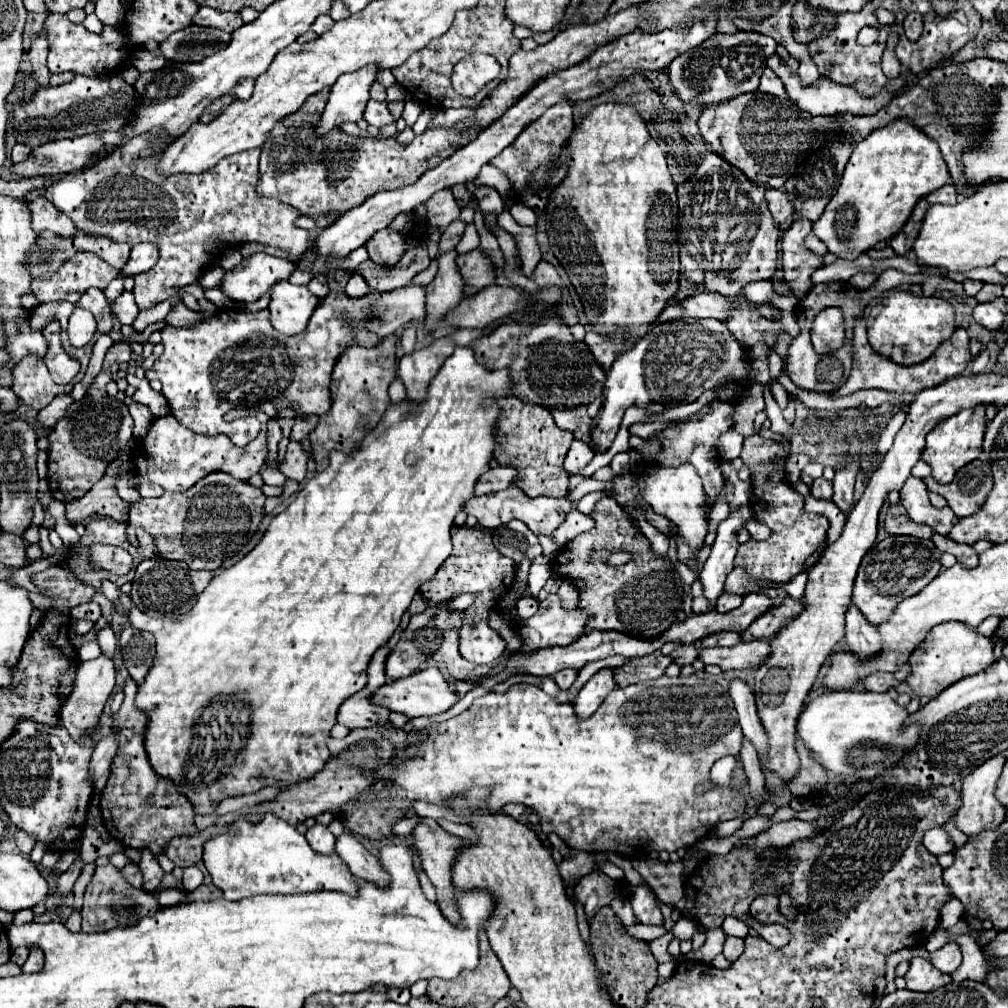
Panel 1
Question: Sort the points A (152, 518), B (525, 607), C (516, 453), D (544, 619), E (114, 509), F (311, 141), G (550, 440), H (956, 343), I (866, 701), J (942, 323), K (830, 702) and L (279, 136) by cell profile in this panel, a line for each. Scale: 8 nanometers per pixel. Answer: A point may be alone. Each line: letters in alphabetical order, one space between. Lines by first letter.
A
B
C G
D
E
F L
H
I K
J

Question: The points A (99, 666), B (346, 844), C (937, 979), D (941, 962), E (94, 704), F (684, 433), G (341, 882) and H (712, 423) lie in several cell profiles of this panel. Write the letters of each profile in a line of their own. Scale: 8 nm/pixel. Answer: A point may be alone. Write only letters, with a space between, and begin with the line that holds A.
A E
B
C
D
F H
G

